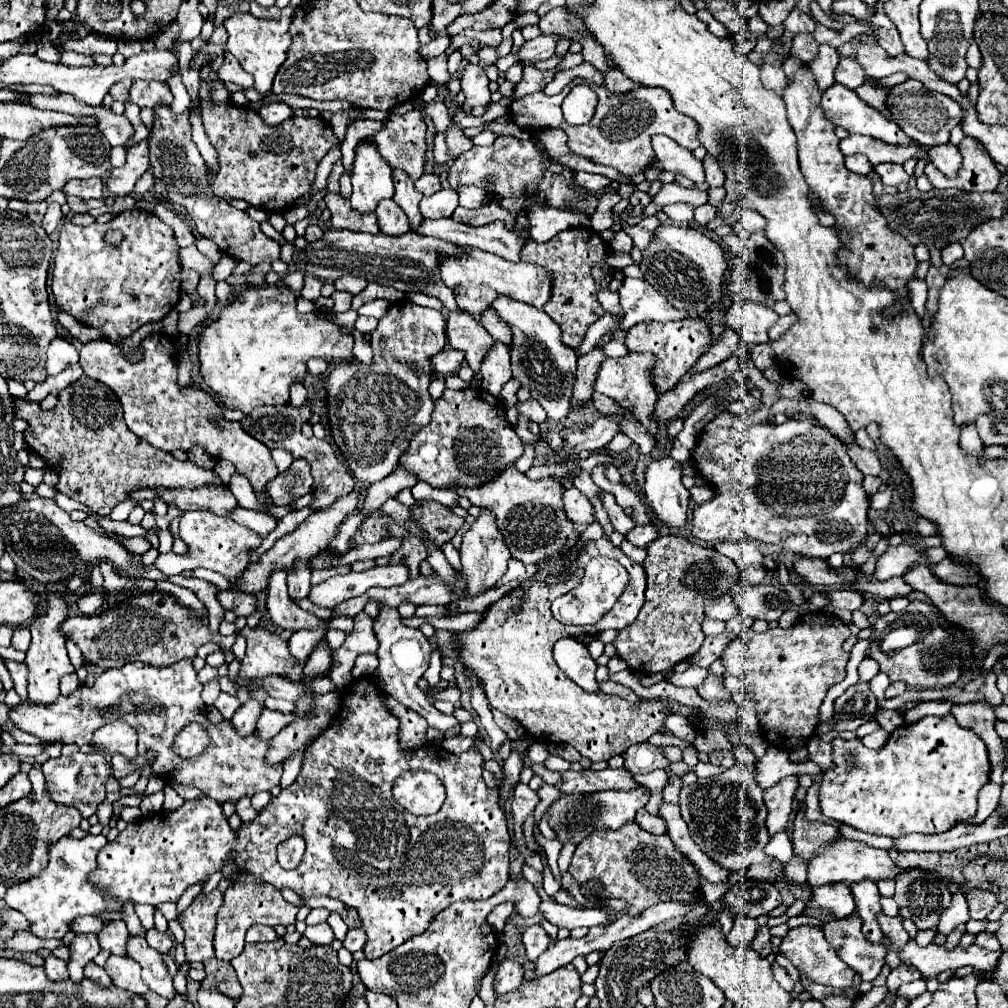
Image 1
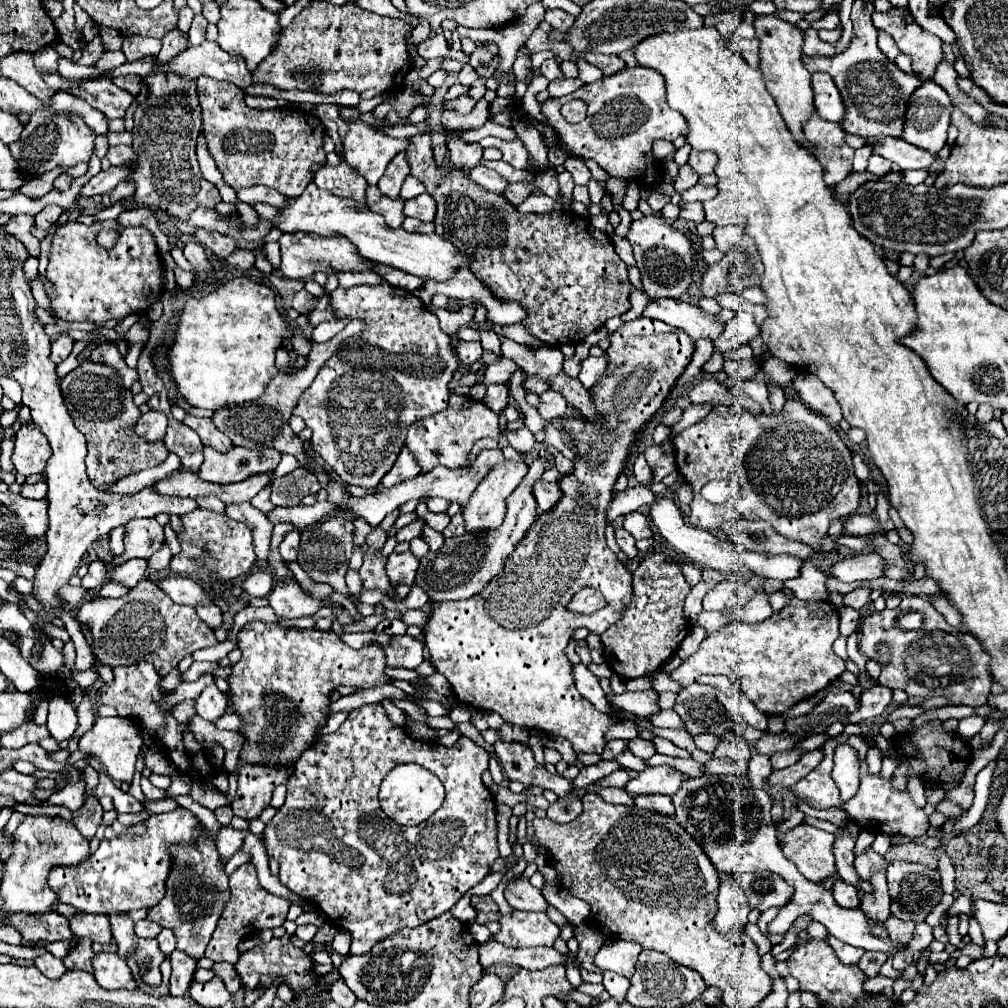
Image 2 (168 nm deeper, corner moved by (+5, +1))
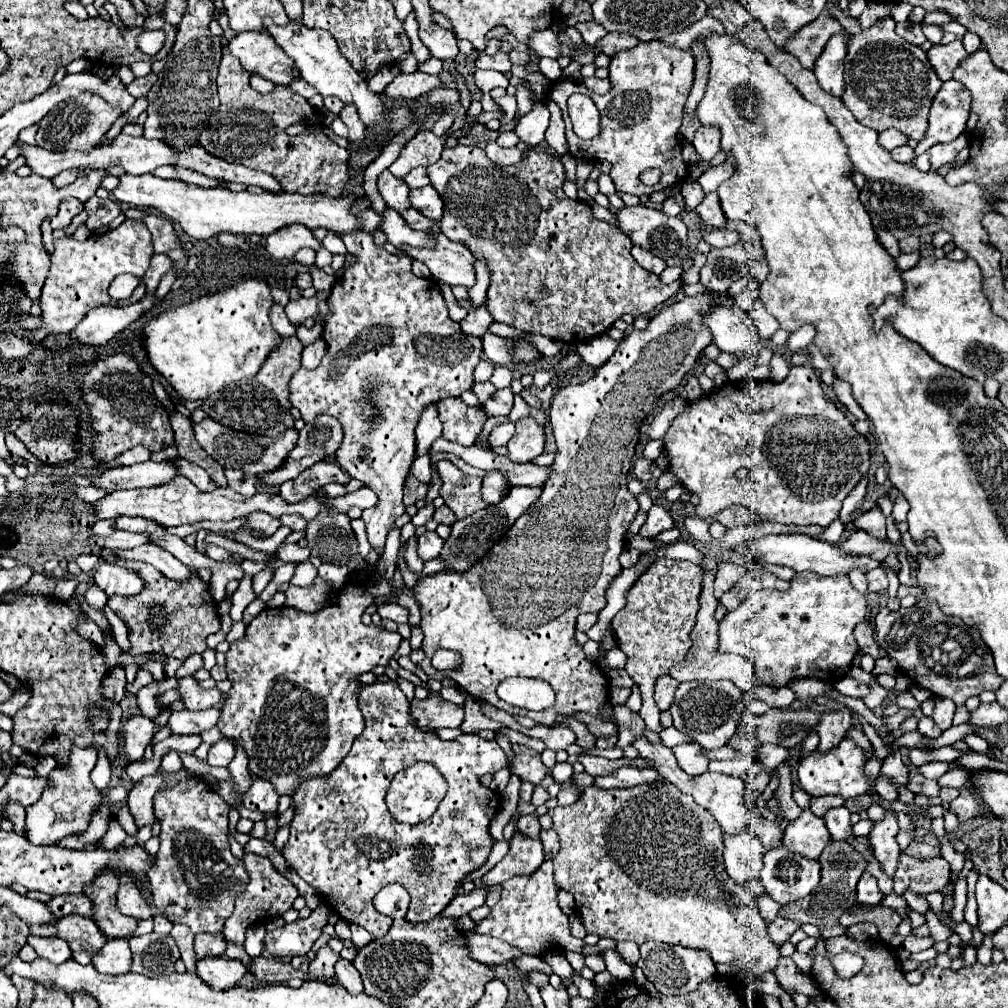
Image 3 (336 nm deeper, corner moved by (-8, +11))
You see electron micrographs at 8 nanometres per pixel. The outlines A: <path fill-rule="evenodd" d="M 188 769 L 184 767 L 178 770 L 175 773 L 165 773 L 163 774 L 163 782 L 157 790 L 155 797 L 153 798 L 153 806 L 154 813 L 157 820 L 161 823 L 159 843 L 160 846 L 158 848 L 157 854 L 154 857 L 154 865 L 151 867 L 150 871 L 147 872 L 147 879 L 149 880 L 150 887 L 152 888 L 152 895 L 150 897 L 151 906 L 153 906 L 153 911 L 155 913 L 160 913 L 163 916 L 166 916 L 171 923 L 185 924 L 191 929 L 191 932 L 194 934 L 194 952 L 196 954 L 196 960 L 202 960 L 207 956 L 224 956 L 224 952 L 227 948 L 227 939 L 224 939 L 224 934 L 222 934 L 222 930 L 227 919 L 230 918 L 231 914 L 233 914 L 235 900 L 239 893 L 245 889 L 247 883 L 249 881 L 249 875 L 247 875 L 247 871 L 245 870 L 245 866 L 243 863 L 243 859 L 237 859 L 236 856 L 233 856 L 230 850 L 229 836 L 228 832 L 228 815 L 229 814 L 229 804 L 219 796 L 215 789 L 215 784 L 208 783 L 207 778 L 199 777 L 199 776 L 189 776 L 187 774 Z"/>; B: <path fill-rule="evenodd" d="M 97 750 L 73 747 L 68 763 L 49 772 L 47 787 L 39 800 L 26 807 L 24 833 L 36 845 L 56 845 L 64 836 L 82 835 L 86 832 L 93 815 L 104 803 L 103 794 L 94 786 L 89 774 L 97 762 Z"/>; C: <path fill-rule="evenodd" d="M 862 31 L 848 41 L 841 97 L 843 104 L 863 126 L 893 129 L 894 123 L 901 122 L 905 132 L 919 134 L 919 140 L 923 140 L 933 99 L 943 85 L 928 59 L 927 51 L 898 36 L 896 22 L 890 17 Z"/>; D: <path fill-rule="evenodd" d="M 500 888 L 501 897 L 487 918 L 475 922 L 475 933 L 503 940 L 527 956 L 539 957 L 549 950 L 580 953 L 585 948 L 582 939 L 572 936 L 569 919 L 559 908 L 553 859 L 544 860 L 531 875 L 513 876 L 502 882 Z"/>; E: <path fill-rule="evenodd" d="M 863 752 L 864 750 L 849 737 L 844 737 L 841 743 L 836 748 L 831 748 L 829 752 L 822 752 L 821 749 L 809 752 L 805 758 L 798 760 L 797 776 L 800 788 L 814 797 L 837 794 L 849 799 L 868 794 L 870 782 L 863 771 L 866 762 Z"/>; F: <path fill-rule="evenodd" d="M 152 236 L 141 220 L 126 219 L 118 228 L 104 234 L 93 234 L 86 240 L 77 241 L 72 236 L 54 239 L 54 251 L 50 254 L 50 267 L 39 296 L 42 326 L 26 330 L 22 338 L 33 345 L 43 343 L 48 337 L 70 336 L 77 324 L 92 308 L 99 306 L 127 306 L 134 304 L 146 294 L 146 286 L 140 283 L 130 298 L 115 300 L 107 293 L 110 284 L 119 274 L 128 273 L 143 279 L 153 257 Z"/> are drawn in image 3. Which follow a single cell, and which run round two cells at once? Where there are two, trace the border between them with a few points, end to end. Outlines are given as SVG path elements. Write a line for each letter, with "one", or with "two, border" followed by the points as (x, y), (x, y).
A: two, border (221, 932), (199, 932), (194, 935)
B: one
C: one
D: one
E: one
F: one

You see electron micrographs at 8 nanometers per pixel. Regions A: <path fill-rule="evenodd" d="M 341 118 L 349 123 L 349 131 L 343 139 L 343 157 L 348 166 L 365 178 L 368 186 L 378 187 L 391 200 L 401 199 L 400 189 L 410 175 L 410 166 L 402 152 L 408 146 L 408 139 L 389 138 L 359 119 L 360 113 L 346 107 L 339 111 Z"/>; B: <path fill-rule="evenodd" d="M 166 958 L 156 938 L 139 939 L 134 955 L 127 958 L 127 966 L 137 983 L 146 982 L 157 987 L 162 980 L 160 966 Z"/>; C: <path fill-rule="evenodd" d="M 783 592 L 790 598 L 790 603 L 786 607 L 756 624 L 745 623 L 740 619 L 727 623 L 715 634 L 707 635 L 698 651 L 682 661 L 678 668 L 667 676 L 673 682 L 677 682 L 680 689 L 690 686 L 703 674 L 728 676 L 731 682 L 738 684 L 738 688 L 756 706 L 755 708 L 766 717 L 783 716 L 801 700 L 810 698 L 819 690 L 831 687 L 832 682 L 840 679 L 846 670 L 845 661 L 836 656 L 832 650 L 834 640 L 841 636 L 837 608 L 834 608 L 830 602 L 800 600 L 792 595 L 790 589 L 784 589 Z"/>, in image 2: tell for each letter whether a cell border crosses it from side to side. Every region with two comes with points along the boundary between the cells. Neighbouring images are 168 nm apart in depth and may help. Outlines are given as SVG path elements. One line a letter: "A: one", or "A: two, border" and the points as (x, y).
A: two, border (401, 152), (387, 164), (377, 184), (378, 186)
B: one
C: one

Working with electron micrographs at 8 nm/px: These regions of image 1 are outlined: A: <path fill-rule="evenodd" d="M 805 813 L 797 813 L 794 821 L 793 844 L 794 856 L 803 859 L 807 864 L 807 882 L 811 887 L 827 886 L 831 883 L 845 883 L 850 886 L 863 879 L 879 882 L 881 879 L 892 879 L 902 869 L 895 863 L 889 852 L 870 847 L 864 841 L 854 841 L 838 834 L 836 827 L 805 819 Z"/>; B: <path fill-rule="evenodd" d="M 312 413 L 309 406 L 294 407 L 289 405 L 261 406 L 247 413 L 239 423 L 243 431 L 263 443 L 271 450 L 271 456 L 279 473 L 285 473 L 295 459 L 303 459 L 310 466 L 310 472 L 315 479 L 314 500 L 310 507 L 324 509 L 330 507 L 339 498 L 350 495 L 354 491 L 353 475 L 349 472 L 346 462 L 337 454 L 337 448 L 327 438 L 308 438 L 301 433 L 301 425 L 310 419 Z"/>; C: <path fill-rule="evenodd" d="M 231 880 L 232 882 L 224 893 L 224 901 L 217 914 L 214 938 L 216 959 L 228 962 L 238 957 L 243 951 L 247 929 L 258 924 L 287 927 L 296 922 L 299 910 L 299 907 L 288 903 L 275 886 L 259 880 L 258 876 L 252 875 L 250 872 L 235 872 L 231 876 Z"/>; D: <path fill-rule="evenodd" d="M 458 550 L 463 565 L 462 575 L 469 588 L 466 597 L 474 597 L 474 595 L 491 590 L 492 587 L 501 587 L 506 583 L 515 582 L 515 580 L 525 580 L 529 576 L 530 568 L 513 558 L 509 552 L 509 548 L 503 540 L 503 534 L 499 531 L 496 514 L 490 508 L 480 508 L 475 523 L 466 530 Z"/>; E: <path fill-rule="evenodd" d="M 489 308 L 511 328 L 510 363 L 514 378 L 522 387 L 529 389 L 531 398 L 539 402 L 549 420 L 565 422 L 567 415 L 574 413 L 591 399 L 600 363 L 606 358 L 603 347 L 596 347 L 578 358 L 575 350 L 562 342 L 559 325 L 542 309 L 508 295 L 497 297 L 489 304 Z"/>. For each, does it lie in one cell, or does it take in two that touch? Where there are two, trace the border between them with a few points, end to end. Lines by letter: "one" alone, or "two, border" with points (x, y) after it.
A: two, border (837, 833), (830, 842), (823, 845), (810, 858), (809, 863)
B: two, border (271, 450), (277, 447), (284, 448), (294, 459)
C: one
D: two, border (511, 555), (506, 560), (506, 567), (495, 586)
E: two, border (578, 358), (574, 368), (570, 392), (570, 403), (574, 410)

